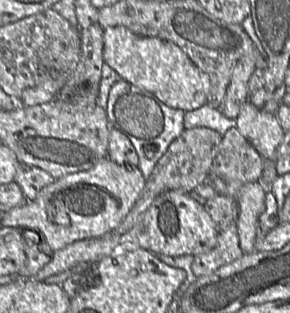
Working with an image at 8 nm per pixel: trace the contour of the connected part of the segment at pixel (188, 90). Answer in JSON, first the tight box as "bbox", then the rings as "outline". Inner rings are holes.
{"bbox":[103,26,209,112],"outline":[[[124,26],[105,29],[103,44],[105,64],[116,71],[121,79],[154,94],[168,107],[191,112],[207,103],[209,76],[176,44],[156,37],[136,35]]]}

